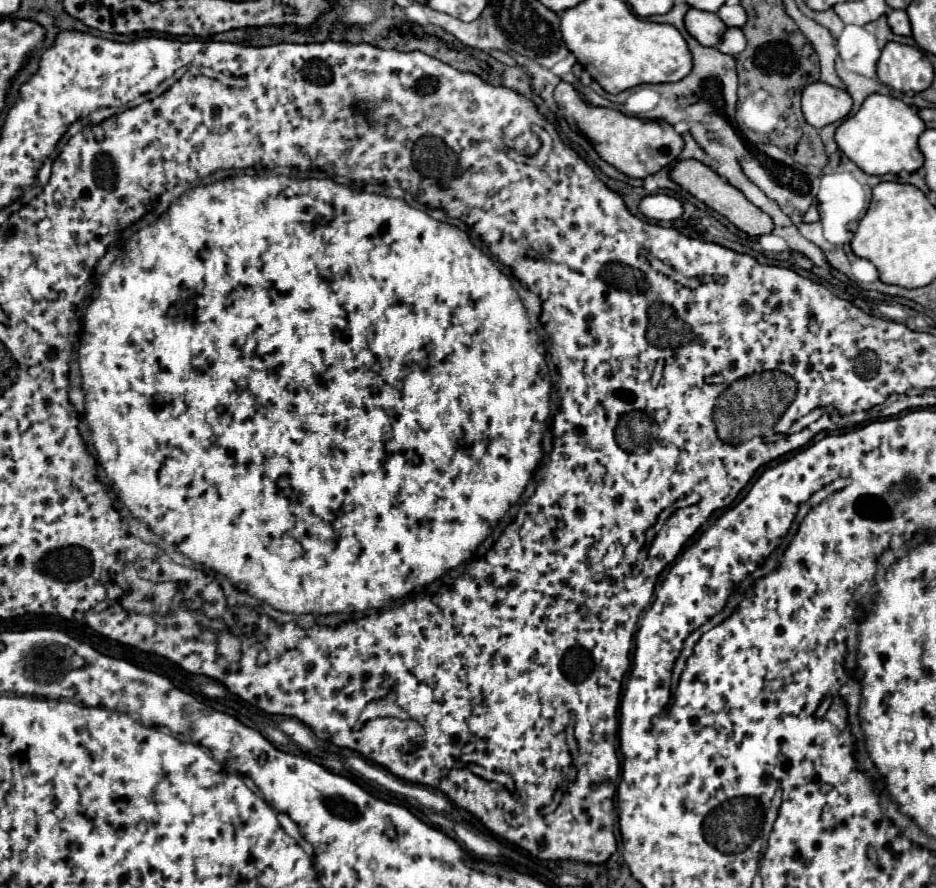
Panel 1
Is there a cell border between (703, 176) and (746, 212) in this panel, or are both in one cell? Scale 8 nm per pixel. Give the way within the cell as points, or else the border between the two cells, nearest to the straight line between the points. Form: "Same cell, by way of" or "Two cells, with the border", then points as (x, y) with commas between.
Same cell, by way of (723, 190)

